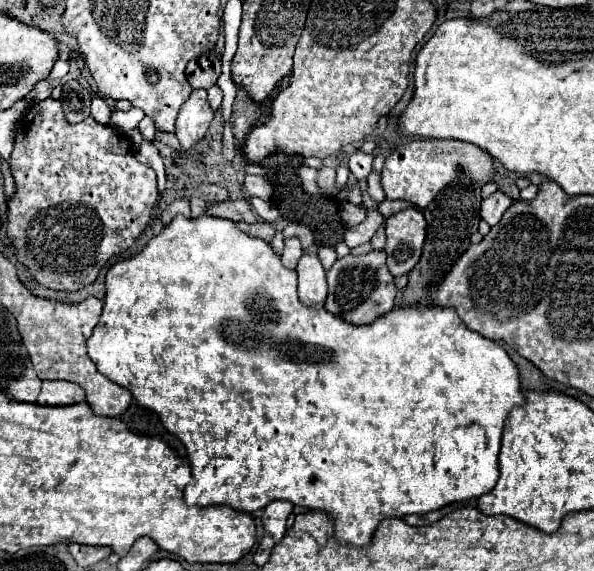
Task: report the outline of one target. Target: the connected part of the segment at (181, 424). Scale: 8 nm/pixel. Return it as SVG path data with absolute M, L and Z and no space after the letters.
M175 216L175 220L155 238L149 240L149 244L133 258L117 262L115 266L111 266L111 270L107 272L105 278L105 286L107 286L107 294L105 294L105 304L103 304L103 314L99 318L99 324L93 330L93 336L87 340L87 350L91 360L97 364L97 370L107 376L109 380L113 380L115 384L127 388L133 398L157 412L163 418L165 428L175 434L187 448L189 452L189 462L191 462L191 470L193 470L193 480L185 486L185 502L189 506L213 506L213 504L225 504L231 506L235 510L241 512L255 512L265 508L269 502L273 500L289 500L297 506L305 506L309 510L327 510L333 518L335 518L335 538L341 544L353 544L353 546L367 546L377 530L377 524L385 518L403 518L407 514L427 514L433 510L439 510L447 504L453 502L463 502L463 500L471 500L471 498L479 498L481 494L489 492L499 478L499 464L497 464L497 456L499 456L499 448L501 448L501 432L503 432L503 422L509 416L509 412L513 410L513 406L523 404L523 394L521 394L521 380L519 380L519 372L515 362L507 356L505 348L501 344L497 344L495 340L487 340L485 336L479 336L479 332L469 330L463 320L457 316L457 312L453 308L441 308L441 306L431 306L431 308L407 308L407 306L395 306L387 316L379 316L379 320L373 320L373 324L363 324L363 326L355 326L355 324L347 324L343 320L337 320L337 316L333 316L331 312L327 312L325 306L305 306L299 302L297 298L297 272L289 270L281 264L279 254L273 252L271 244L261 240L261 238L253 238L243 234L235 222L231 220L223 220L223 218L215 218L215 216L199 216L199 218L183 218L183 216Z

